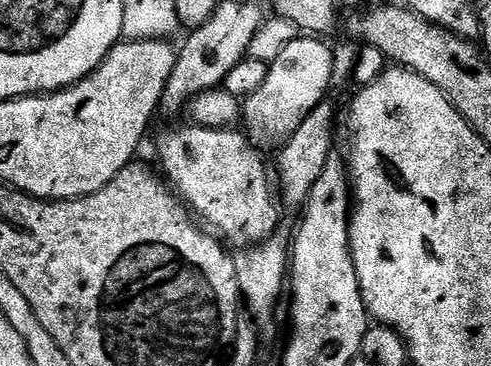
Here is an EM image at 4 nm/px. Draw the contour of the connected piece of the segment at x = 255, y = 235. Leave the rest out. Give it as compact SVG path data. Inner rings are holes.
M187 125L170 131L160 142L159 169L180 201L201 223L209 222L204 224L213 231L244 233L248 240L261 240L275 233L281 225L281 207L273 183L268 183L270 170L260 159L261 151L255 150L239 129L207 130L204 126Z

